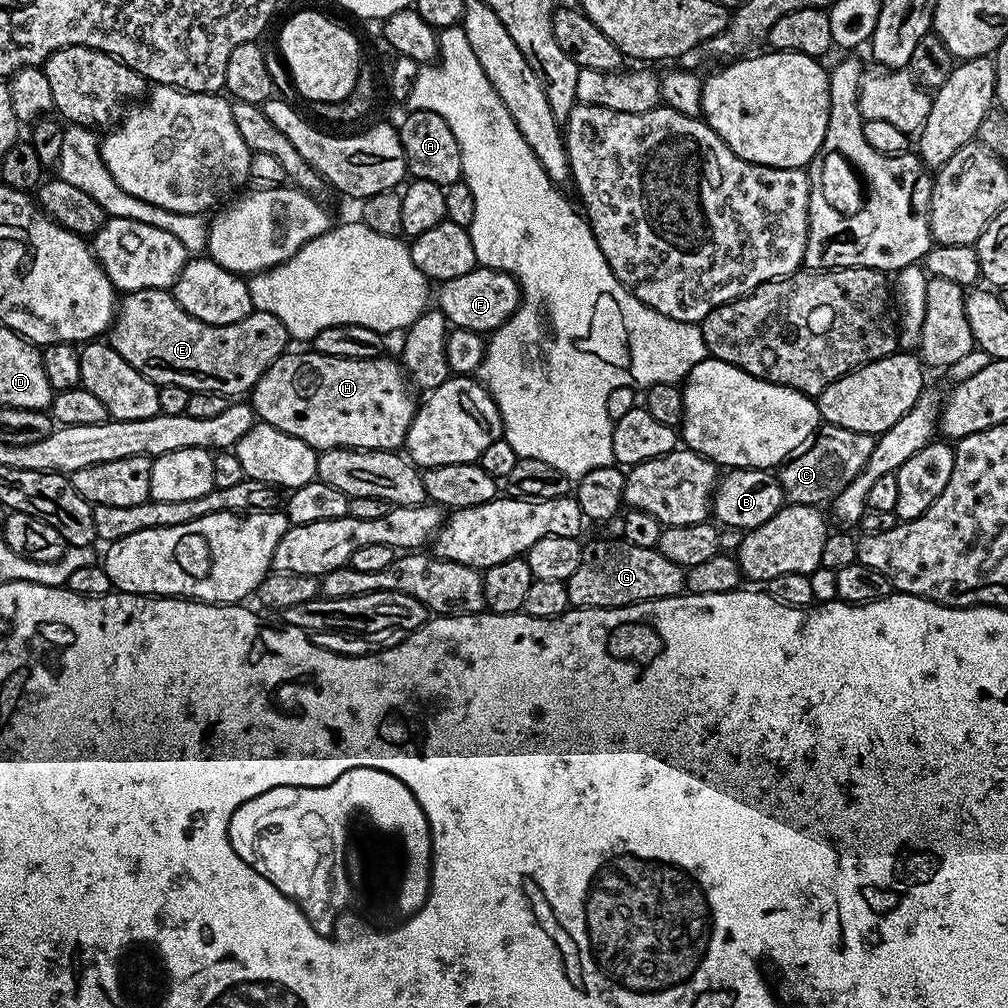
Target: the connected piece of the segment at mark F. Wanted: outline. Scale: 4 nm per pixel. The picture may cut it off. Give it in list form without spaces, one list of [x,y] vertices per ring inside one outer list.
[[[477,266],[470,274],[450,278],[439,285],[435,303],[452,328],[461,328],[481,334],[492,334],[503,329],[522,304],[520,283],[508,272],[497,268]]]

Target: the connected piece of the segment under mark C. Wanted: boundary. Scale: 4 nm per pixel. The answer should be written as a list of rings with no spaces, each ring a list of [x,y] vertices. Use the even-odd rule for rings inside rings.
[[[821,423],[816,433],[810,438],[806,438],[806,442],[794,446],[792,453],[778,465],[778,475],[785,501],[789,504],[827,505],[835,500],[838,494],[842,494],[842,490],[846,490],[846,486],[850,486],[850,482],[854,482],[854,478],[858,478],[858,474],[866,466],[866,462],[870,462],[870,454],[874,454],[875,445],[876,436],[871,432],[855,432],[846,430],[842,426]]]

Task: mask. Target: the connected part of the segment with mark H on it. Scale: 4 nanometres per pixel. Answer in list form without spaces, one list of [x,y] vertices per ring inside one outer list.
[[[311,350],[305,352],[285,351],[284,355],[278,357],[267,370],[258,378],[258,382],[253,386],[250,393],[250,403],[252,411],[263,423],[270,426],[278,426],[278,430],[286,430],[286,434],[294,434],[294,438],[302,438],[302,442],[306,442],[317,450],[325,448],[351,448],[353,450],[396,450],[401,447],[406,438],[406,434],[410,430],[410,422],[416,416],[417,405],[412,404],[412,396],[408,393],[410,389],[409,381],[406,379],[406,373],[395,359],[388,360],[387,355],[375,356],[372,360],[355,360],[354,358],[334,358],[326,354],[318,354]]]

